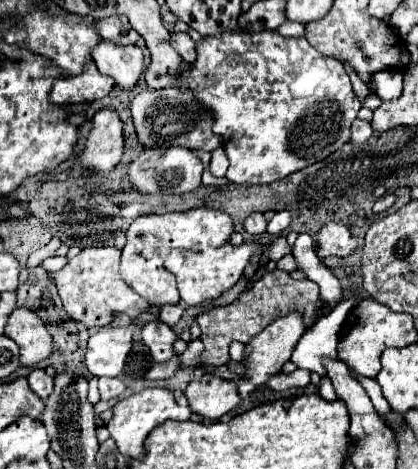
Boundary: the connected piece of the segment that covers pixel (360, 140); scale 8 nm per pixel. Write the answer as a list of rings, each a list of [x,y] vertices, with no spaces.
[[[357,118],[357,120],[353,120],[353,126],[351,126],[351,140],[349,140],[349,144],[351,146],[361,146],[361,144],[365,144],[371,138],[371,134],[373,134],[371,124]]]

